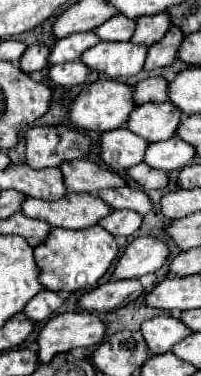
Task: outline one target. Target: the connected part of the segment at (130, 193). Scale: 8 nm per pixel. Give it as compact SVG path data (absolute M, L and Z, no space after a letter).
M125 186L125 188L115 188L115 190L101 190L99 192L99 198L103 198L109 206L113 206L115 210L135 210L139 214L149 214L153 210L153 202L151 198L139 190L139 188L131 188L131 186Z

